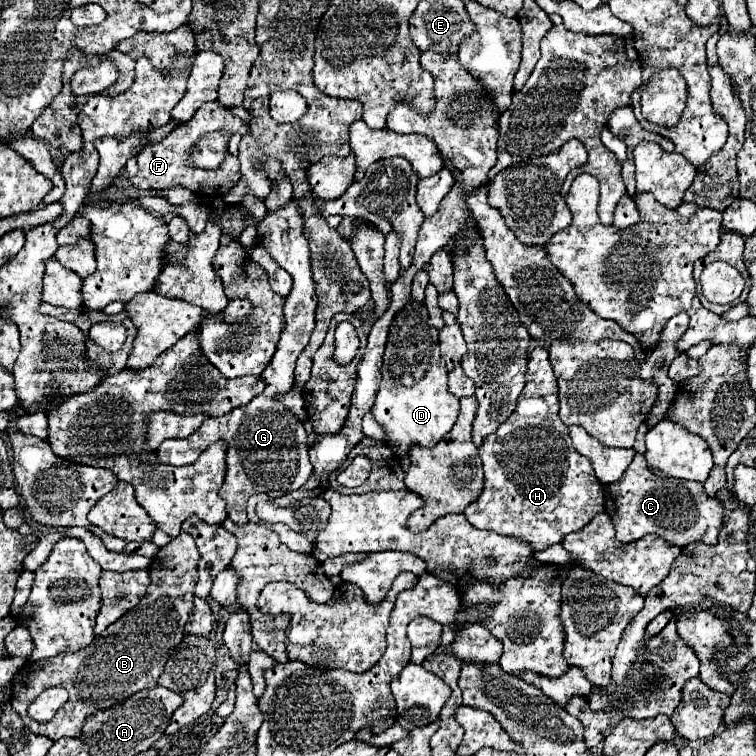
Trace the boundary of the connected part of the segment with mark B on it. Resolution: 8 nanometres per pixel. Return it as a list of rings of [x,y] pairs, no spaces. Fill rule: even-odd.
[[[180,532],[180,536],[176,536],[170,544],[160,548],[158,554],[152,558],[152,564],[150,564],[150,580],[152,582],[148,586],[146,596],[130,612],[126,612],[126,616],[122,616],[120,620],[110,624],[110,628],[106,628],[100,634],[102,638],[96,636],[90,646],[86,646],[86,648],[82,648],[78,652],[64,652],[64,654],[58,654],[54,658],[46,658],[42,662],[26,660],[22,670],[12,680],[12,700],[10,700],[14,712],[18,712],[18,716],[26,724],[26,728],[30,728],[34,734],[44,734],[50,740],[60,740],[64,736],[78,738],[80,730],[82,730],[82,724],[84,724],[84,718],[88,714],[102,712],[102,710],[114,706],[116,702],[126,700],[128,696],[136,694],[136,692],[140,692],[144,688],[154,688],[158,676],[164,670],[166,660],[170,658],[174,648],[184,638],[184,626],[186,626],[186,620],[188,620],[188,616],[190,616],[190,612],[194,608],[192,600],[194,600],[194,586],[196,586],[196,580],[198,580],[198,570],[196,570],[198,568],[198,558],[200,558],[200,554],[198,554],[198,548],[194,544],[194,538],[190,534],[186,534],[186,532]],[[54,686],[66,688],[70,692],[70,700],[58,710],[58,714],[48,724],[34,722],[28,716],[28,706],[44,690],[54,688]]]

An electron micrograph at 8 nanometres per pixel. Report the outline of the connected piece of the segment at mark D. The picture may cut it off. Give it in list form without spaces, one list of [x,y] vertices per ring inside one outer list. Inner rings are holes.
[[[410,302],[390,326],[382,382],[372,406],[374,420],[386,432],[386,444],[396,446],[398,458],[406,456],[412,446],[432,446],[442,440],[454,426],[460,412],[460,402],[448,392],[448,370],[442,364],[438,348],[438,330],[428,324],[424,304]]]

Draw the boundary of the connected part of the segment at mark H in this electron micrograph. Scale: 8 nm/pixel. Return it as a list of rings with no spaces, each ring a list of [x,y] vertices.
[[[536,348],[528,360],[526,386],[518,398],[518,406],[498,432],[488,436],[480,446],[480,458],[484,464],[484,490],[480,498],[466,508],[466,520],[480,530],[492,530],[496,534],[514,536],[530,544],[532,550],[546,550],[552,544],[560,544],[566,534],[582,530],[594,514],[604,510],[604,494],[594,468],[586,456],[580,456],[570,440],[564,424],[552,424],[558,416],[558,386],[548,360],[546,348]]]

